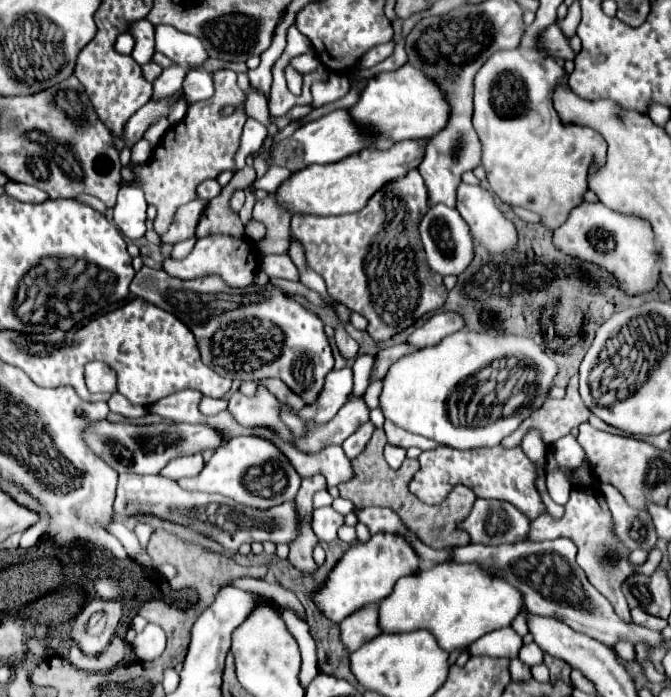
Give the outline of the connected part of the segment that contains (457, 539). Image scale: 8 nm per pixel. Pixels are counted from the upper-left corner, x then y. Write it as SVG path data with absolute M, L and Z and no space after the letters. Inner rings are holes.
M377 430L371 436L367 448L353 460L355 478L349 480L347 484L339 484L341 498L351 500L357 508L367 508L367 506L391 508L401 518L401 522L405 524L405 528L409 532L413 532L425 546L431 546L435 550L447 548L447 546L465 546L465 544L469 544L467 532L459 526L459 522L461 522L459 518L465 518L467 516L467 508L465 506L469 506L469 504L465 504L463 498L461 498L461 506L455 508L451 504L451 516L449 516L449 512L447 510L441 510L441 506L437 506L433 510L433 506L427 506L421 500L417 500L415 496L411 496L409 482L411 482L413 474L419 470L419 462L417 460L411 460L411 458L405 458L405 462L403 462L403 466L399 470L389 468L389 464L383 458L385 444L387 444L385 432L383 430Z

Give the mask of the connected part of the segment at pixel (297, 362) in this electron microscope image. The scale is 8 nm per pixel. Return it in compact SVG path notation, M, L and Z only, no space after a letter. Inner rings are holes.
M143 266L135 274L129 290L187 324L197 340L203 364L225 378L279 378L297 396L301 396L305 406L311 406L323 390L325 376L333 370L335 360L329 340L323 332L321 318L273 284L233 290L221 280L221 276L181 280L169 276L165 270ZM249 292L257 296L255 302L221 310L221 300L227 298L227 294L237 294L243 298Z

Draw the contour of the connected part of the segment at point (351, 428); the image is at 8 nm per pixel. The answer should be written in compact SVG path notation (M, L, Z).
M351 396L327 424L307 424L289 408L281 408L281 420L291 426L293 440L301 452L319 452L323 446L343 444L361 424L369 422L369 412L363 396Z

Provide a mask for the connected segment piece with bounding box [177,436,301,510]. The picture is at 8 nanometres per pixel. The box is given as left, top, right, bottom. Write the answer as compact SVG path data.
M237 436L227 446L219 448L197 476L177 480L177 484L183 490L217 492L239 504L267 510L271 506L293 500L299 490L301 476L273 442L261 436Z

